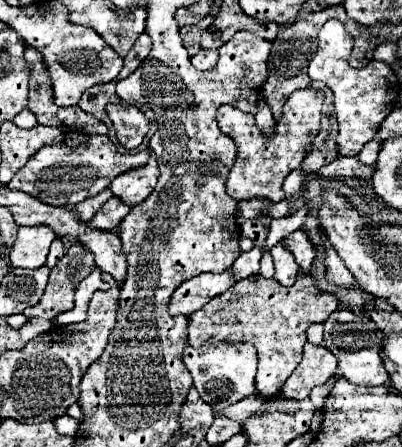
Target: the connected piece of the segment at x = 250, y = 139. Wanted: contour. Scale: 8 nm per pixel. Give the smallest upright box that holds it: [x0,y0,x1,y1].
[216,89,324,201]

